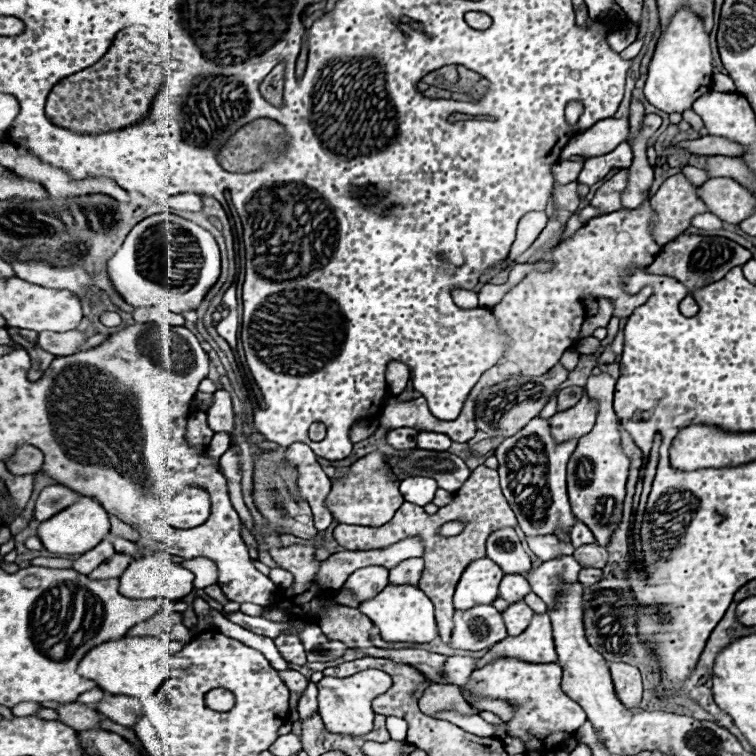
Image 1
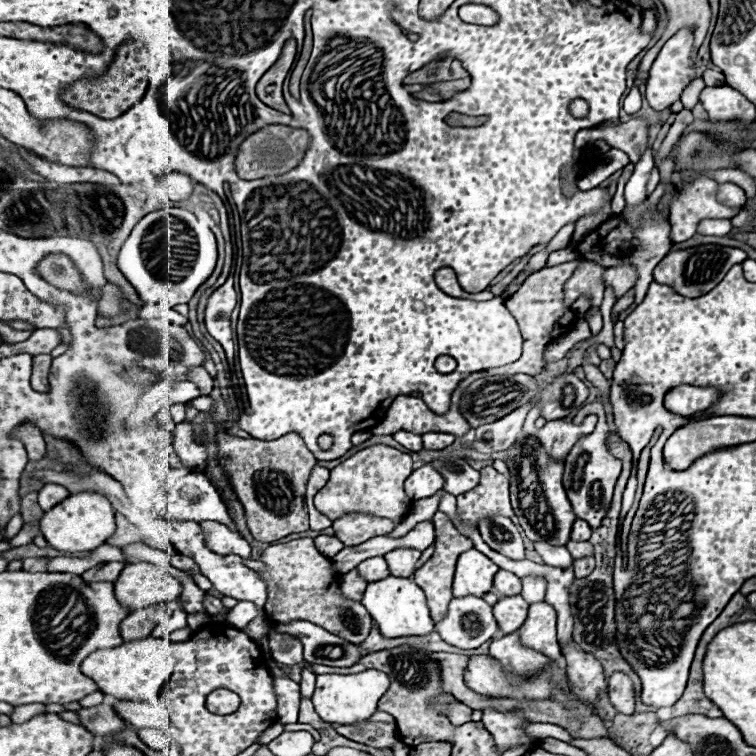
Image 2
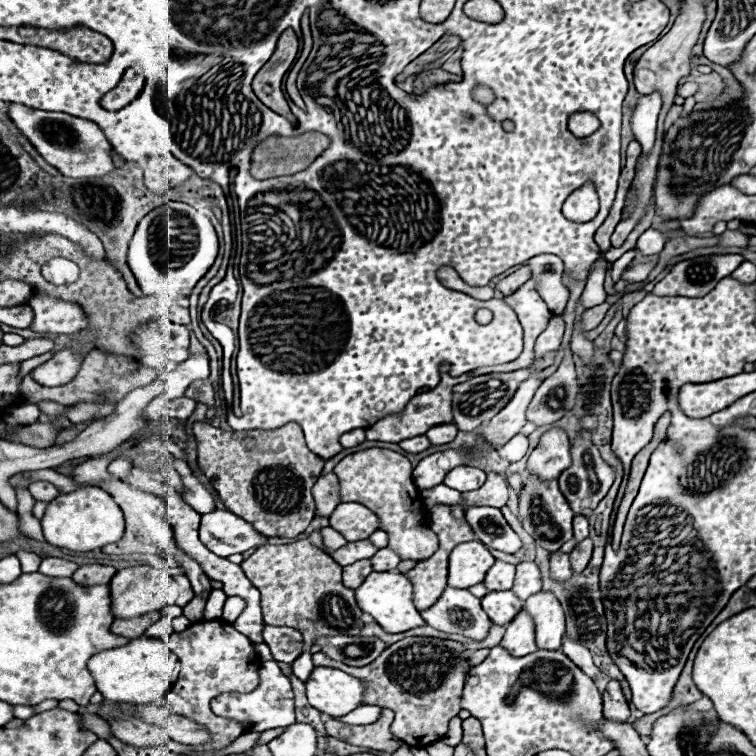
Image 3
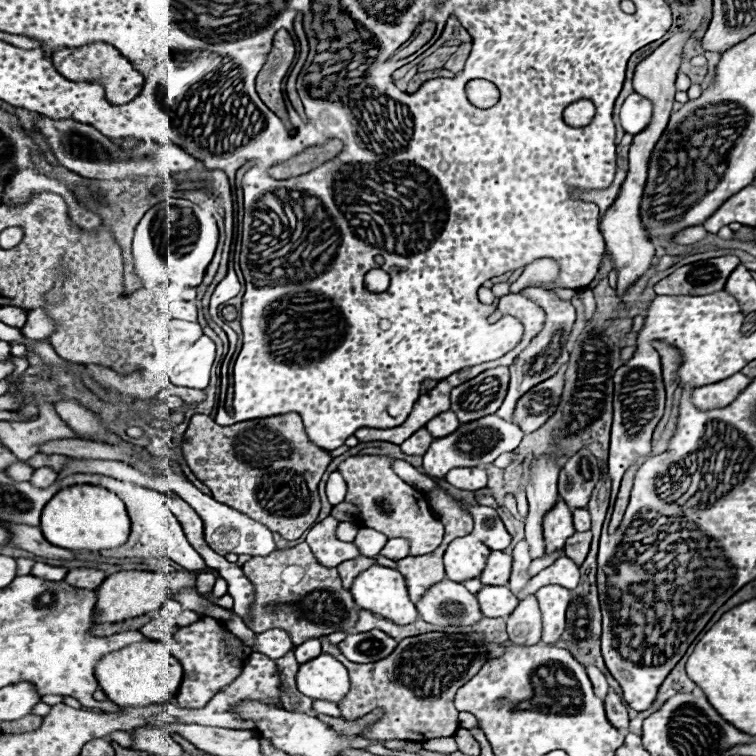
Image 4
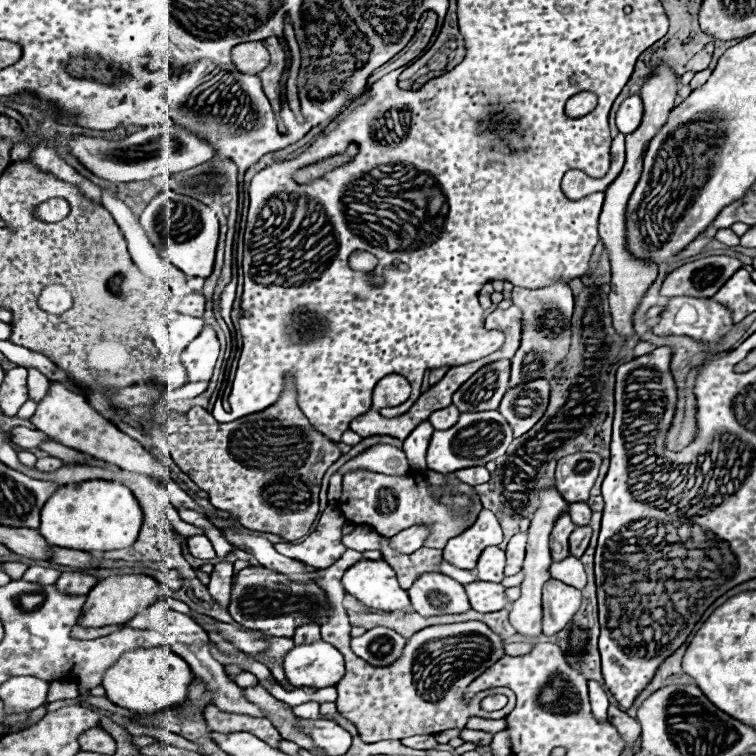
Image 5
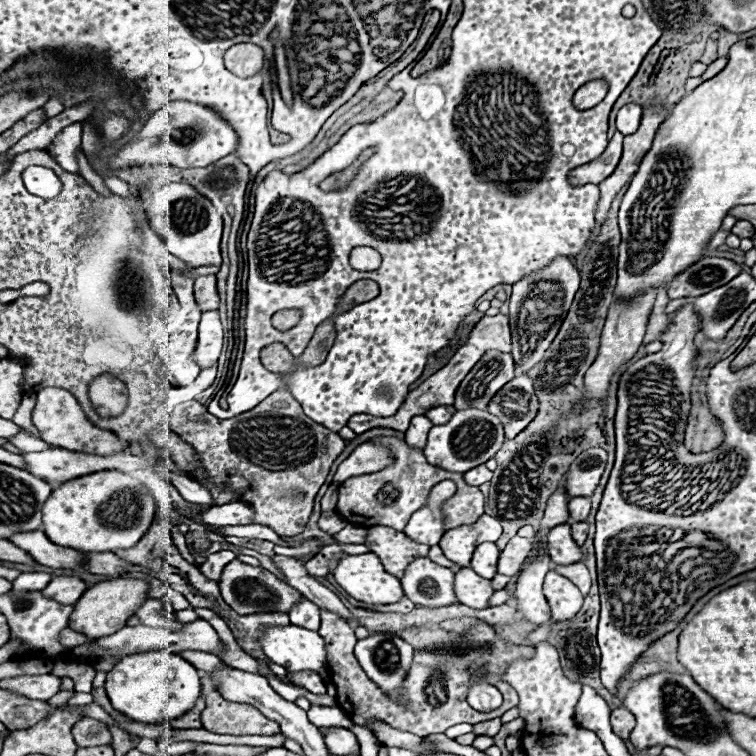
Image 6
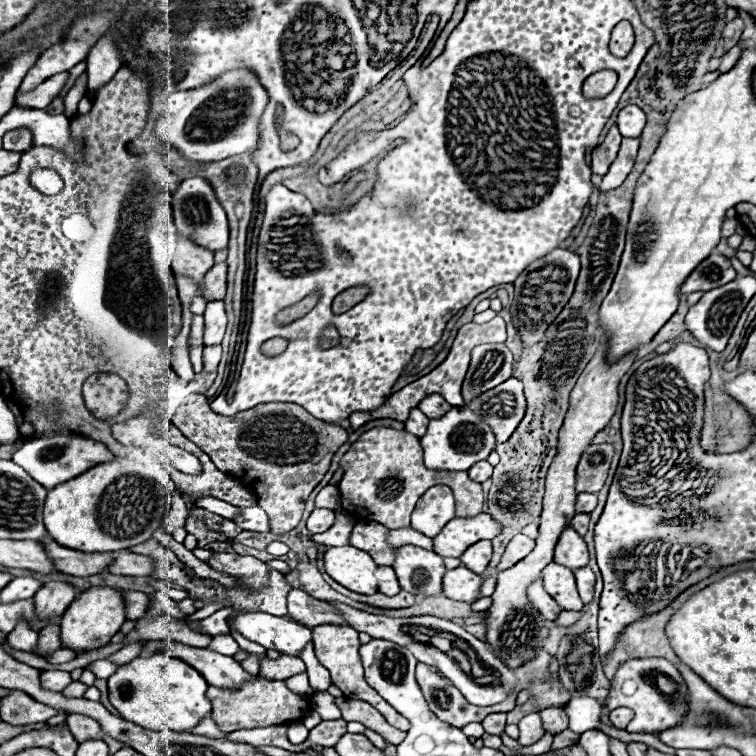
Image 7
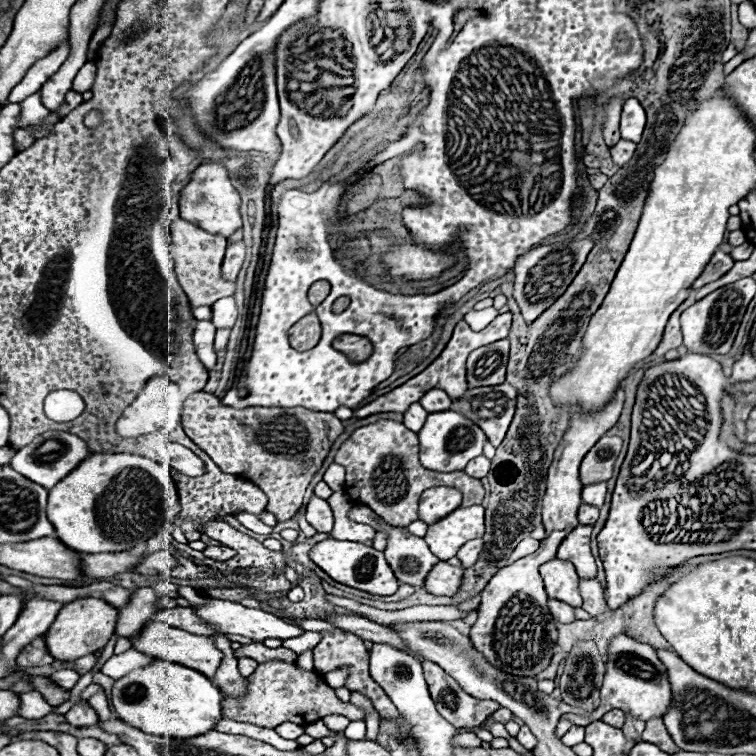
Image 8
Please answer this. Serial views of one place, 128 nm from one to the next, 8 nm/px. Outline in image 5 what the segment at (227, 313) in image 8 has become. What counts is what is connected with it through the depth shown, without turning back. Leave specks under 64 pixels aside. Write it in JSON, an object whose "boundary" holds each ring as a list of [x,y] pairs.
{"boundary":[[[204,324],[202,332],[182,352],[182,364],[188,368],[188,380],[210,380],[218,360],[220,342],[212,326]]]}

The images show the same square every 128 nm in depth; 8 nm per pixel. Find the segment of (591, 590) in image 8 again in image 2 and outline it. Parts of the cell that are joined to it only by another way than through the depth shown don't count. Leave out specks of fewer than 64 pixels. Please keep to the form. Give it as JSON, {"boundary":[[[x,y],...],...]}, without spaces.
{"boundary":[[[536,542],[534,548],[544,558],[544,562],[548,566],[568,568],[574,562],[572,556],[570,556],[570,552],[566,550],[566,546],[552,546],[552,544],[546,544],[546,542]]]}

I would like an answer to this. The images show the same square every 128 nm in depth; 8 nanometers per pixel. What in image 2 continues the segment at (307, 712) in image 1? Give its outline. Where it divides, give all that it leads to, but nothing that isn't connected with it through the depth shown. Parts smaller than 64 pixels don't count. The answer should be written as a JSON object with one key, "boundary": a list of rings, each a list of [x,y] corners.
{"boundary":[[[302,668],[302,680],[300,680],[300,692],[302,692],[302,696],[312,698],[314,682],[316,682],[316,674],[310,672],[308,668]]]}

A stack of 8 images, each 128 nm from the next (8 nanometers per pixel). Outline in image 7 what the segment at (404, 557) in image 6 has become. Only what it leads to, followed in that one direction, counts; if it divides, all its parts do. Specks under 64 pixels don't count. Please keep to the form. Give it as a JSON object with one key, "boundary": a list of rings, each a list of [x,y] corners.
{"boundary":[[[360,522],[352,528],[348,542],[360,550],[366,550],[378,564],[392,566],[396,548],[386,544],[386,528],[378,522]]]}

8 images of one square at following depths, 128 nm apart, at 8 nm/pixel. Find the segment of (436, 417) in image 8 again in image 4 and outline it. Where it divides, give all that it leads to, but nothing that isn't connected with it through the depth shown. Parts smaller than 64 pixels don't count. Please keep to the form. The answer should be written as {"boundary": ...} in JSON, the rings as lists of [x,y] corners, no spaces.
{"boundary":[[[488,414],[484,418],[478,418],[476,422],[460,424],[458,430],[454,430],[454,434],[448,434],[444,438],[434,438],[428,452],[424,454],[424,466],[422,468],[430,478],[444,478],[444,474],[448,474],[448,470],[452,470],[452,466],[490,464],[500,454],[512,452],[520,444],[522,436],[524,434],[516,424],[502,420],[496,414]]]}

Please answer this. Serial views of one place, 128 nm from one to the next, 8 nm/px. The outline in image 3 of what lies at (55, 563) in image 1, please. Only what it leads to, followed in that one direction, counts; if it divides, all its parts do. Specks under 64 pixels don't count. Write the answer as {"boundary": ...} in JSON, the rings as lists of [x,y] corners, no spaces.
{"boundary":[[[24,550],[16,552],[16,556],[20,558],[22,572],[26,572],[26,574],[30,574],[30,572],[38,572],[38,566],[40,566],[40,562],[42,562],[42,558],[40,558],[40,556],[30,554],[30,552],[24,552]]]}

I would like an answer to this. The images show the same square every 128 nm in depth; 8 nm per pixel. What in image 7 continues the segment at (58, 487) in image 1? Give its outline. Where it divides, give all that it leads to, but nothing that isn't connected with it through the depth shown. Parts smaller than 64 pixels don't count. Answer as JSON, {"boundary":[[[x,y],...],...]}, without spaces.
{"boundary":[[[52,436],[52,438],[36,438],[30,440],[26,444],[22,444],[22,448],[18,452],[14,452],[12,460],[16,464],[20,464],[36,482],[40,482],[46,490],[52,490],[54,486],[68,482],[72,478],[76,478],[78,474],[86,472],[88,468],[100,464],[100,462],[108,462],[114,460],[116,456],[110,454],[110,450],[90,438],[82,438],[82,436]]]}

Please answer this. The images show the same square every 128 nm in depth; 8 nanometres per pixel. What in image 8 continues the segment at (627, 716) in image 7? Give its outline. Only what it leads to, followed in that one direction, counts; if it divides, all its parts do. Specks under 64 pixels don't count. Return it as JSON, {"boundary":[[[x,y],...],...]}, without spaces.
{"boundary":[[[614,708],[614,710],[610,710],[610,712],[606,712],[602,716],[602,722],[610,724],[610,726],[616,726],[616,728],[622,728],[622,724],[624,724],[624,712],[620,708]]]}

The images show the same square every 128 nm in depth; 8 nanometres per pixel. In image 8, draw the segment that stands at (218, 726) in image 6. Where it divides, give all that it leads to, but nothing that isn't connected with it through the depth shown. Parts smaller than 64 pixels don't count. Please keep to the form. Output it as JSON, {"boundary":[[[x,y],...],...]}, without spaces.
{"boundary":[[[270,660],[264,664],[258,664],[254,674],[250,674],[250,686],[246,695],[235,700],[221,691],[223,696],[222,711],[225,717],[236,722],[250,722],[262,728],[276,728],[282,722],[294,722],[300,726],[308,726],[328,714],[342,714],[350,720],[364,720],[364,712],[352,704],[344,704],[334,688],[330,688],[324,678],[314,670],[302,670],[296,664],[282,662],[282,660]]]}

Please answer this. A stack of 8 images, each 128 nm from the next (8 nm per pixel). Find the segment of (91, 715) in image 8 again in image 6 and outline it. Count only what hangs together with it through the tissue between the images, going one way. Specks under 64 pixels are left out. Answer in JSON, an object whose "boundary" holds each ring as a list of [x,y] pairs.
{"boundary":[[[82,718],[72,726],[72,736],[78,746],[104,746],[110,744],[110,732],[108,726],[92,720],[92,718]]]}

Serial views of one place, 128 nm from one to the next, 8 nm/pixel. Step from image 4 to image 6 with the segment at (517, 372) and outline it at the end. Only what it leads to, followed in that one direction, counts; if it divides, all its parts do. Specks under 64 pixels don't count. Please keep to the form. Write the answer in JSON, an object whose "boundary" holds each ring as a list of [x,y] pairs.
{"boundary":[[[558,256],[548,266],[534,270],[532,274],[526,274],[520,282],[512,284],[508,318],[512,330],[512,356],[516,362],[518,376],[536,366],[544,358],[544,352],[550,348],[550,342],[554,340],[564,316],[568,314],[568,308],[572,304],[578,286],[580,286],[580,272],[576,270],[574,262],[564,256]]]}

